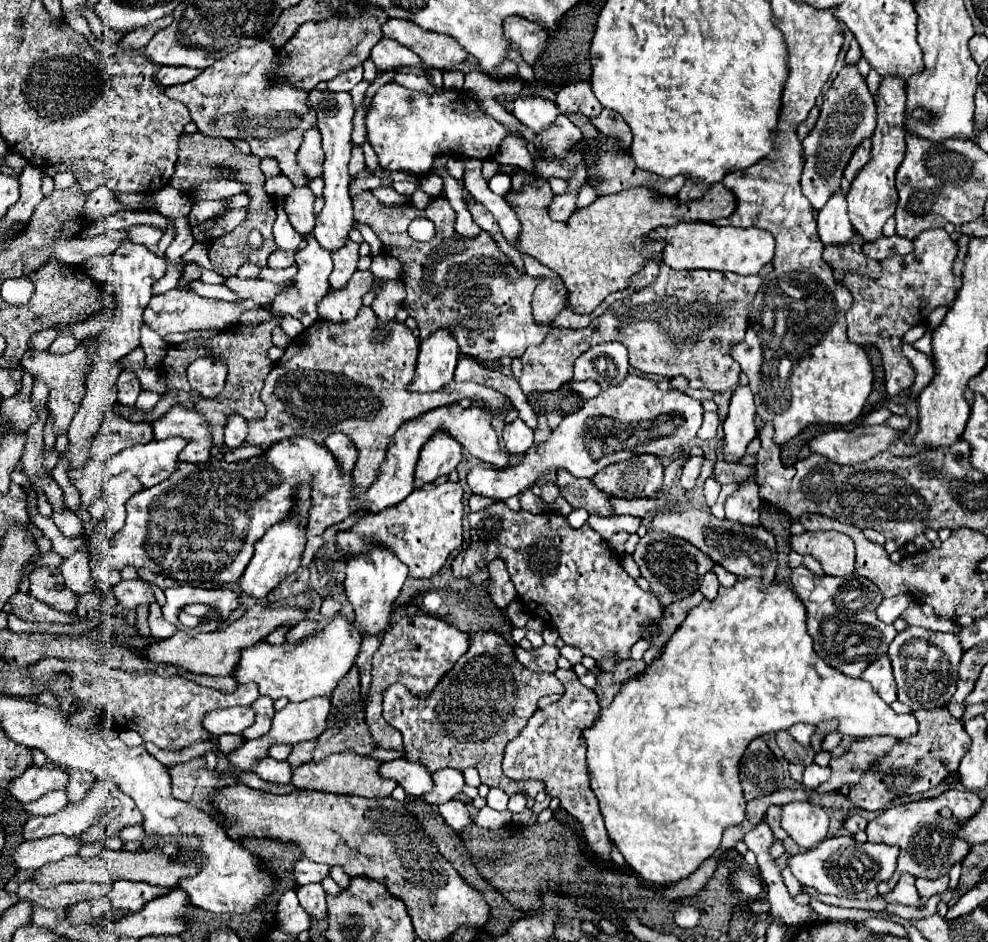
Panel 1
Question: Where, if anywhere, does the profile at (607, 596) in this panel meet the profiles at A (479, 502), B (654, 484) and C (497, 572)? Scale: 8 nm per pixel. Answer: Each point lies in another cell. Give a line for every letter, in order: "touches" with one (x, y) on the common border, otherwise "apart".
A: touches (484, 508)
B: apart
C: touches (506, 568)

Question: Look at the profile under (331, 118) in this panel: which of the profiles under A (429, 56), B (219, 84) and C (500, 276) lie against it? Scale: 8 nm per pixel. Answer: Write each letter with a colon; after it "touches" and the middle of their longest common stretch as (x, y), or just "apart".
A: apart
B: touches (313, 108)
C: touches (352, 208)

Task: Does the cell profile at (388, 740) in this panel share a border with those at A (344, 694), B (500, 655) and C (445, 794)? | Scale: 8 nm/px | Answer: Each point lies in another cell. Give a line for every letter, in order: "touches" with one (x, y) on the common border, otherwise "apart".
A: touches (368, 724)
B: touches (414, 694)
C: apart

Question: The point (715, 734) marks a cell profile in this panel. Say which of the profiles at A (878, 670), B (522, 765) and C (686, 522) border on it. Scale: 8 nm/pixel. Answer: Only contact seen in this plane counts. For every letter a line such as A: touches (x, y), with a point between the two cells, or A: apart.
A: touches (875, 691)
B: touches (590, 775)
C: touches (758, 577)

